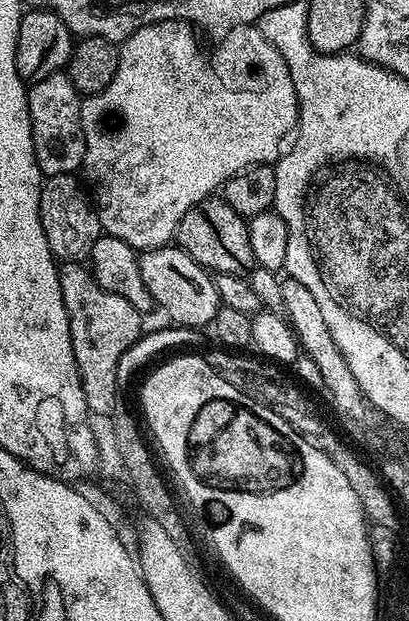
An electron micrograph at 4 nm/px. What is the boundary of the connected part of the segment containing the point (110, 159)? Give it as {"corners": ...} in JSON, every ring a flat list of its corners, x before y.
{"corners":[[168,19,151,25,143,25,125,42,120,44,117,56,115,77,111,77,111,85,99,93,88,96,81,104,81,124,85,134,85,161,83,175,89,178,88,190,91,192,92,202,95,204,98,220,104,234,119,237,119,241,127,241,134,249,152,249,164,247,176,236,177,226,187,213,187,209,197,206,204,199,210,198,213,191,220,188,232,175,238,175,248,167,276,164,293,147,297,139,297,124,299,122,299,100,295,93,295,85,291,81,291,73,283,61,281,54,263,37,263,33,256,26,232,27,224,32,221,44,213,55,213,63,205,60,201,47,197,44,198,32,194,24,186,23,184,19]]}

